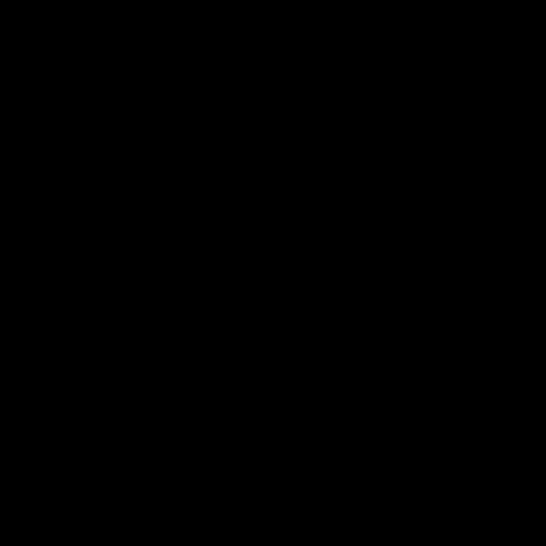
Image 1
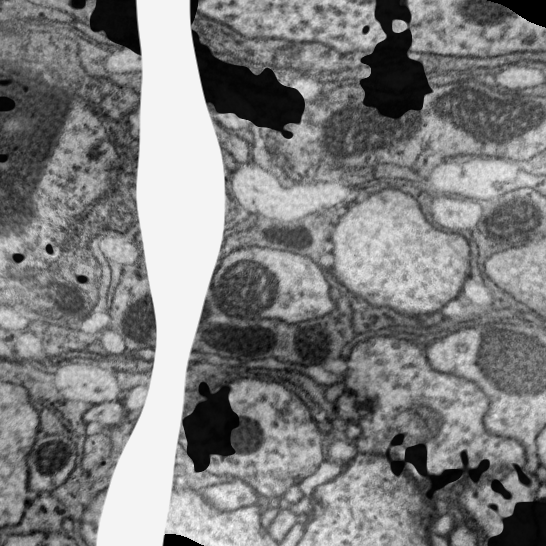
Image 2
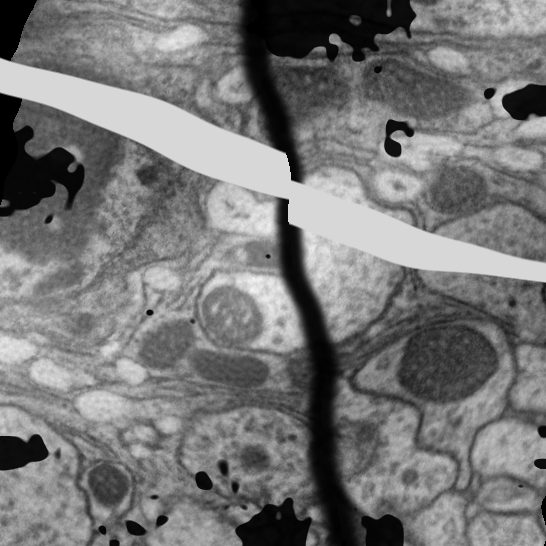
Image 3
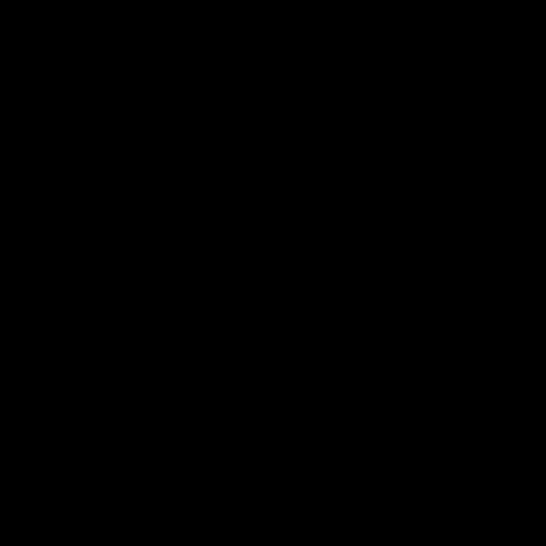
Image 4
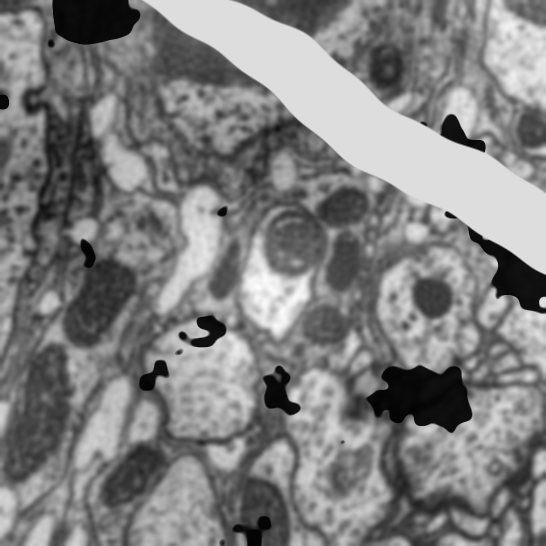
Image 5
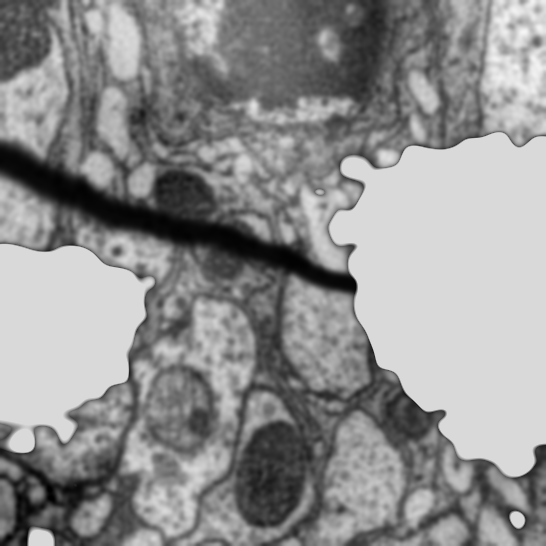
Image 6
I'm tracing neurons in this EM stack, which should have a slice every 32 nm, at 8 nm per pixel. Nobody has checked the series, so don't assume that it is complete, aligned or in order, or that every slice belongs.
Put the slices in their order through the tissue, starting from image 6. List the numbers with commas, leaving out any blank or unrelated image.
6, 3, 2, 5

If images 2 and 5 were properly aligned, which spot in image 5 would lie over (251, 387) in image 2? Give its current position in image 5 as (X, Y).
(386, 283)

